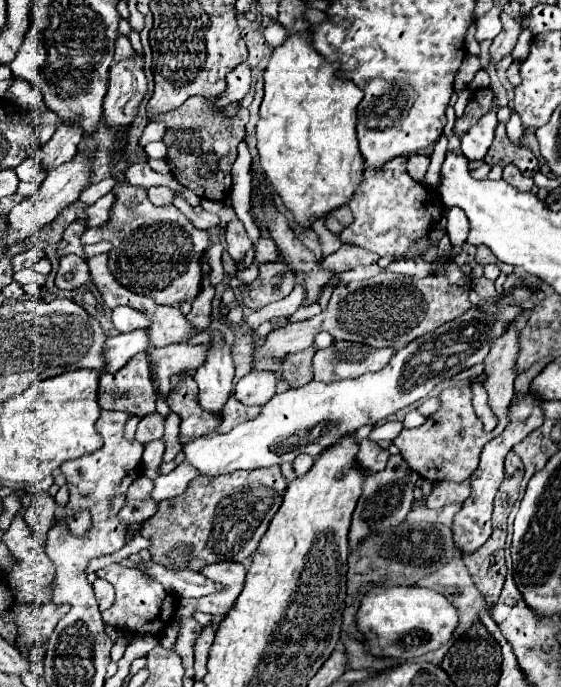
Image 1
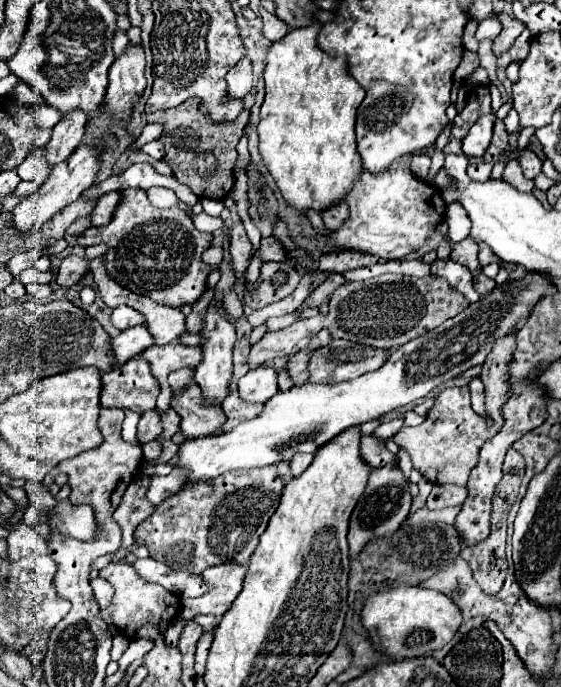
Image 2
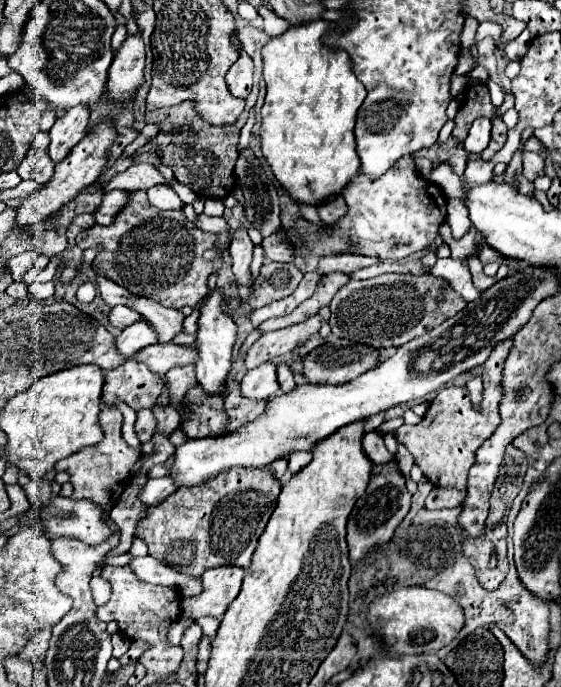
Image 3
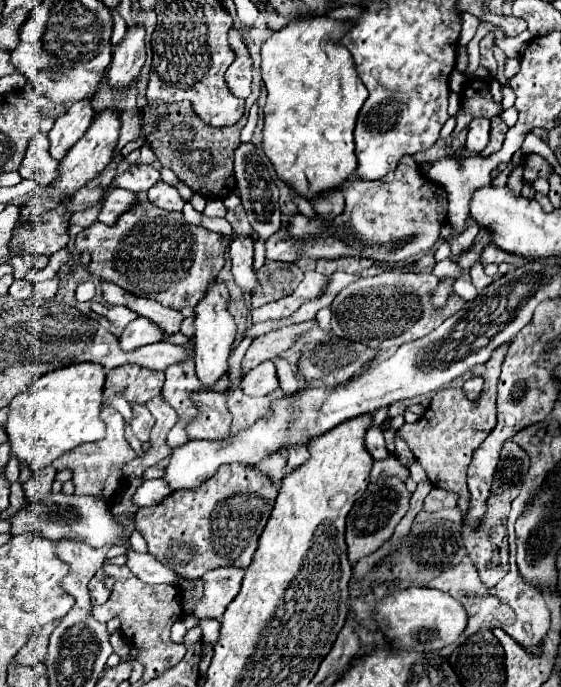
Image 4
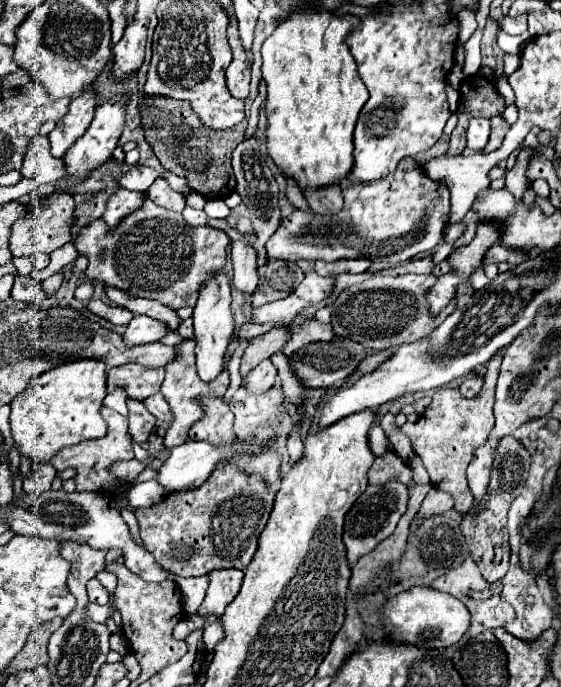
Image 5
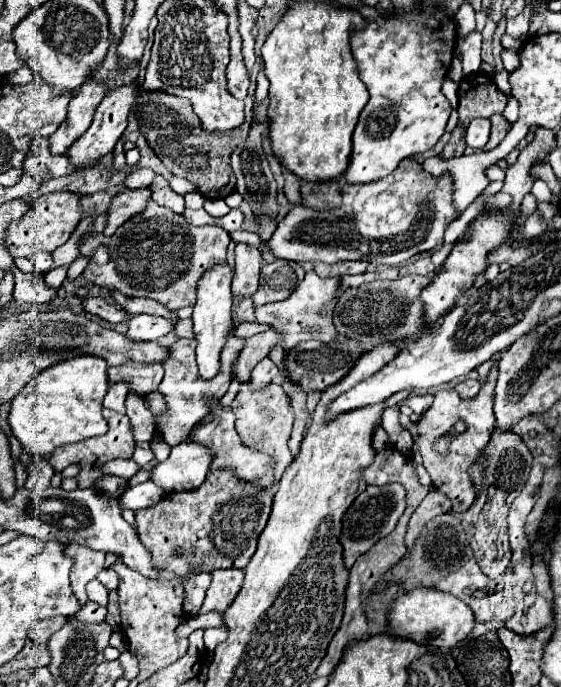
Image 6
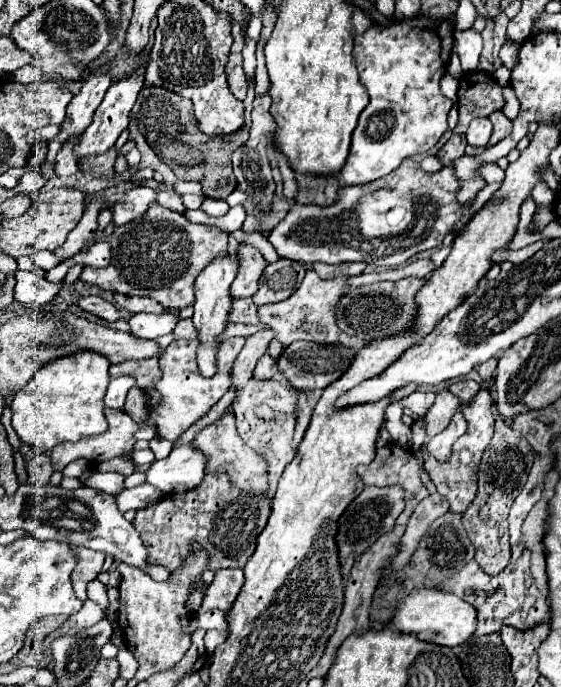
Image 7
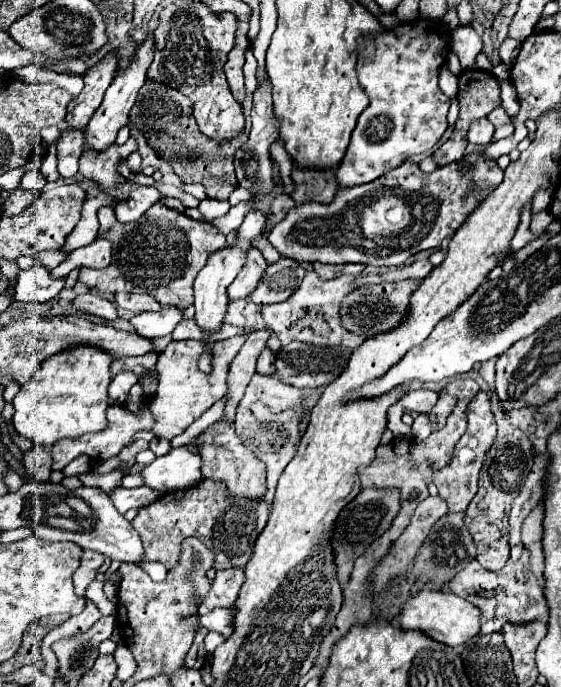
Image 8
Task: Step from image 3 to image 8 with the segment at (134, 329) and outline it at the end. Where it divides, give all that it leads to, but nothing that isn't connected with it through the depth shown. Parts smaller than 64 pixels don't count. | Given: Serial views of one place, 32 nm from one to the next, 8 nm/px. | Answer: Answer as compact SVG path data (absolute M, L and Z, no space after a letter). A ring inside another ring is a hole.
M162 306L162 310L158 312L142 312L134 316L130 324L144 338L158 338L158 336L170 334L180 320L182 320L182 308Z

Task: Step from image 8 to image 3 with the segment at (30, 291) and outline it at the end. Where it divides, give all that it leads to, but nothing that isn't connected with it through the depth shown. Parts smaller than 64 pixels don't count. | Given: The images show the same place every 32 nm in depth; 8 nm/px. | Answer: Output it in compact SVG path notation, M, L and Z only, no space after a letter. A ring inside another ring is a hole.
M12 282L6 288L6 294L12 296L14 300L26 300L26 298L30 298L30 286L26 282Z

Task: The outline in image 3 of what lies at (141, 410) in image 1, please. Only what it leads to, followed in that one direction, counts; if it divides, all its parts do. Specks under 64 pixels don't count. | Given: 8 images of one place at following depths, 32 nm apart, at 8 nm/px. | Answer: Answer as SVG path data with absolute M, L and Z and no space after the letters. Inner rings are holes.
M124 362L122 366L106 372L102 400L106 404L114 404L116 400L124 400L134 410L150 408L156 398L162 394L164 378L150 372L144 364Z

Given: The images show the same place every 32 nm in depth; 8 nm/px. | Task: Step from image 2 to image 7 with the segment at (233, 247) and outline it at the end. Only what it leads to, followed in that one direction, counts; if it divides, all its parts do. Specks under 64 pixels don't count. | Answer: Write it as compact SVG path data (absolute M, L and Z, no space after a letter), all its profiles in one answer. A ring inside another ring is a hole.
M240 246L240 270L230 286L232 298L246 298L252 296L258 290L258 280L262 276L262 270L266 268L266 260L254 246Z

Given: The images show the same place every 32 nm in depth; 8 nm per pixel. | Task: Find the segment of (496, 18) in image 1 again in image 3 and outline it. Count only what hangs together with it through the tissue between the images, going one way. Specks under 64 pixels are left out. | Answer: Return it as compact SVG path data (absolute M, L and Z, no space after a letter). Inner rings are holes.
M480 22L476 42L478 42L480 38L484 38L484 36L490 36L490 34L492 34L492 38L494 38L495 42L498 43L501 38L502 28L500 28L498 24L494 24L494 22Z

